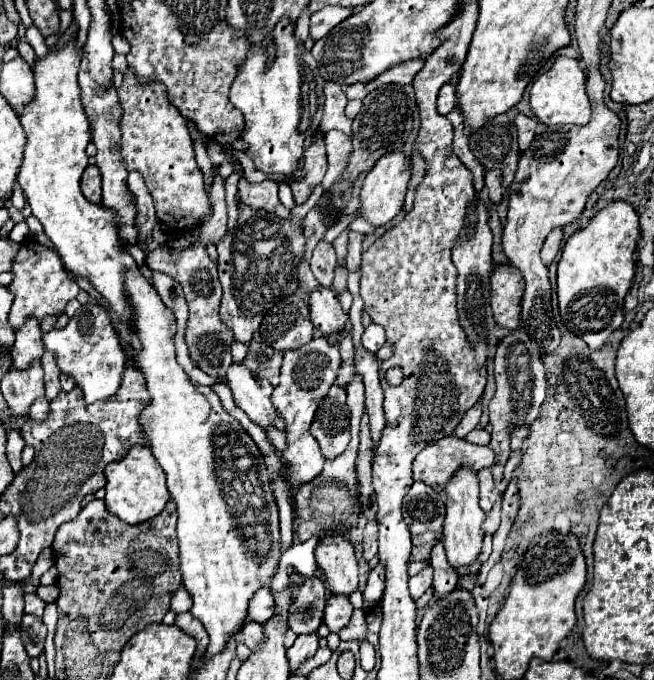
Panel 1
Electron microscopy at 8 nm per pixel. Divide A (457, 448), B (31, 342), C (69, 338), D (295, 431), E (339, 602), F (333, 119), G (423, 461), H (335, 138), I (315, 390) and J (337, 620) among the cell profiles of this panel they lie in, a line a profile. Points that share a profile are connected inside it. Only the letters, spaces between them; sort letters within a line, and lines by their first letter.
A G
B
C
D I
E J
F
H

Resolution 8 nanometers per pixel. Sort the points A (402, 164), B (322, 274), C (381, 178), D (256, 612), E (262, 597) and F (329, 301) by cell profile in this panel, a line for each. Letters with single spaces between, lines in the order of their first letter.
A C
B
D E
F

